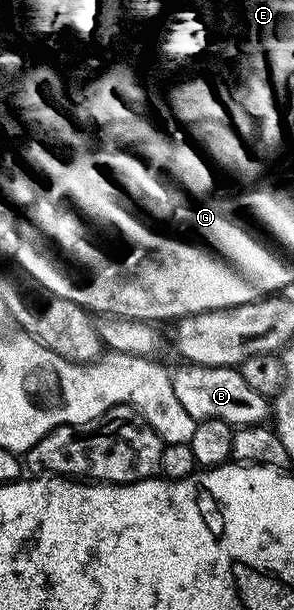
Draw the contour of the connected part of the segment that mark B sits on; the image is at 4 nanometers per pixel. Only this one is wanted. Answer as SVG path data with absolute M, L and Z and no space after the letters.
M188 363L180 367L182 369L174 368L171 373L175 395L179 403L183 403L187 415L191 415L197 422L207 419L223 419L223 423L240 427L260 425L270 416L270 402L249 386L247 379L243 379L240 368L203 367Z

